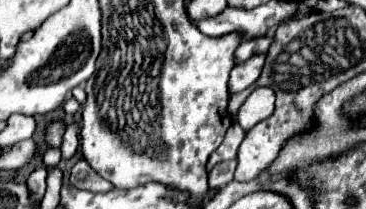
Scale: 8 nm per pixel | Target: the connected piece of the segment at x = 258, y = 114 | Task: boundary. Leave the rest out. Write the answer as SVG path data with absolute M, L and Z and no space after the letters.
M257 87L245 103L239 107L235 115L235 123L243 129L249 131L257 121L267 119L274 111L275 91L269 87Z

